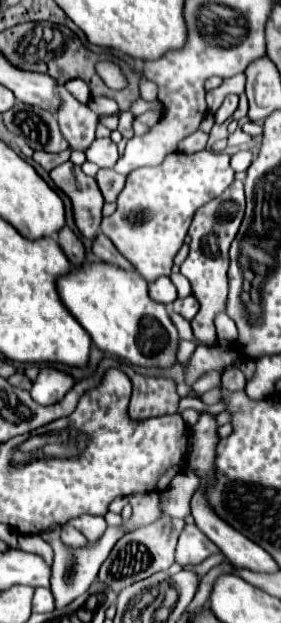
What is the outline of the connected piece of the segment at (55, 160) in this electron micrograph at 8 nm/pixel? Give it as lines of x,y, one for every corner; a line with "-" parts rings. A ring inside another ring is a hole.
70,148
68,150
64,150
64,152
58,152
58,154
48,154
48,152
34,152
34,162
38,162
46,172
50,172
52,168
56,168
56,166
60,166
60,164
64,164
64,162
68,162
68,158
70,158

